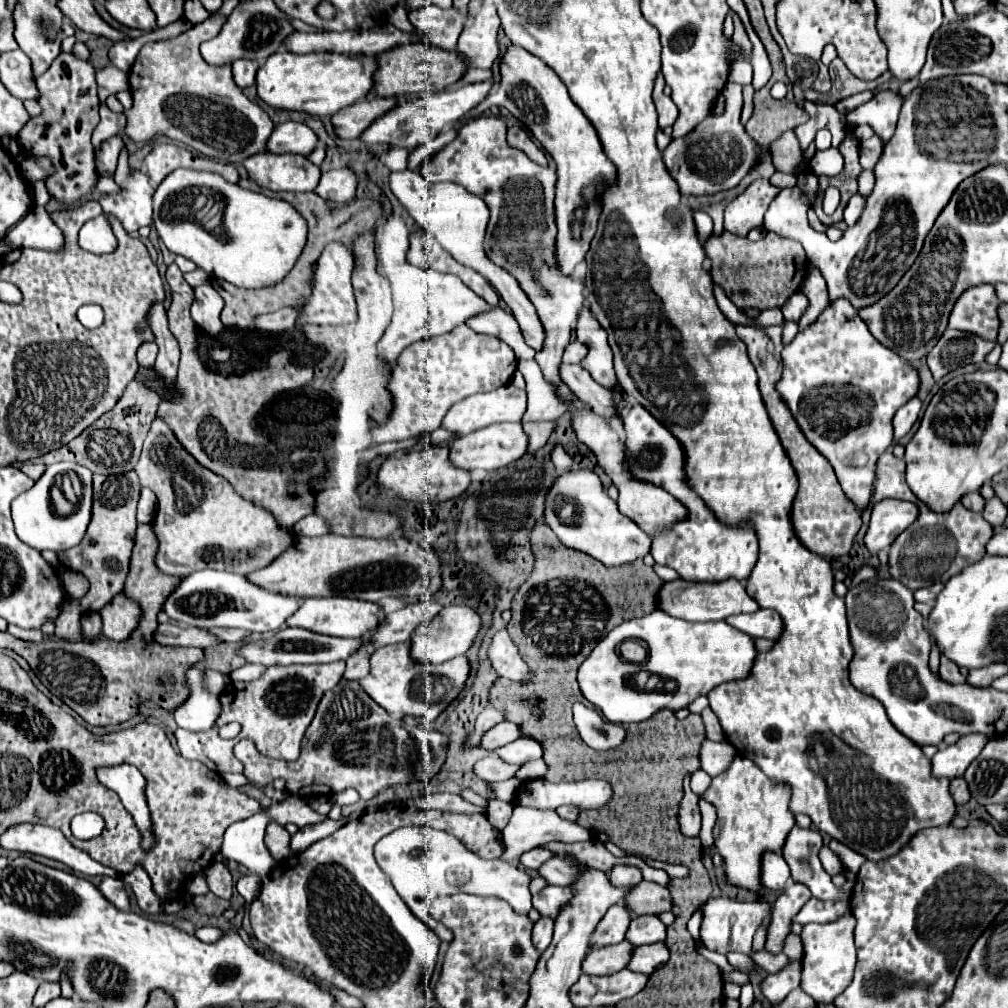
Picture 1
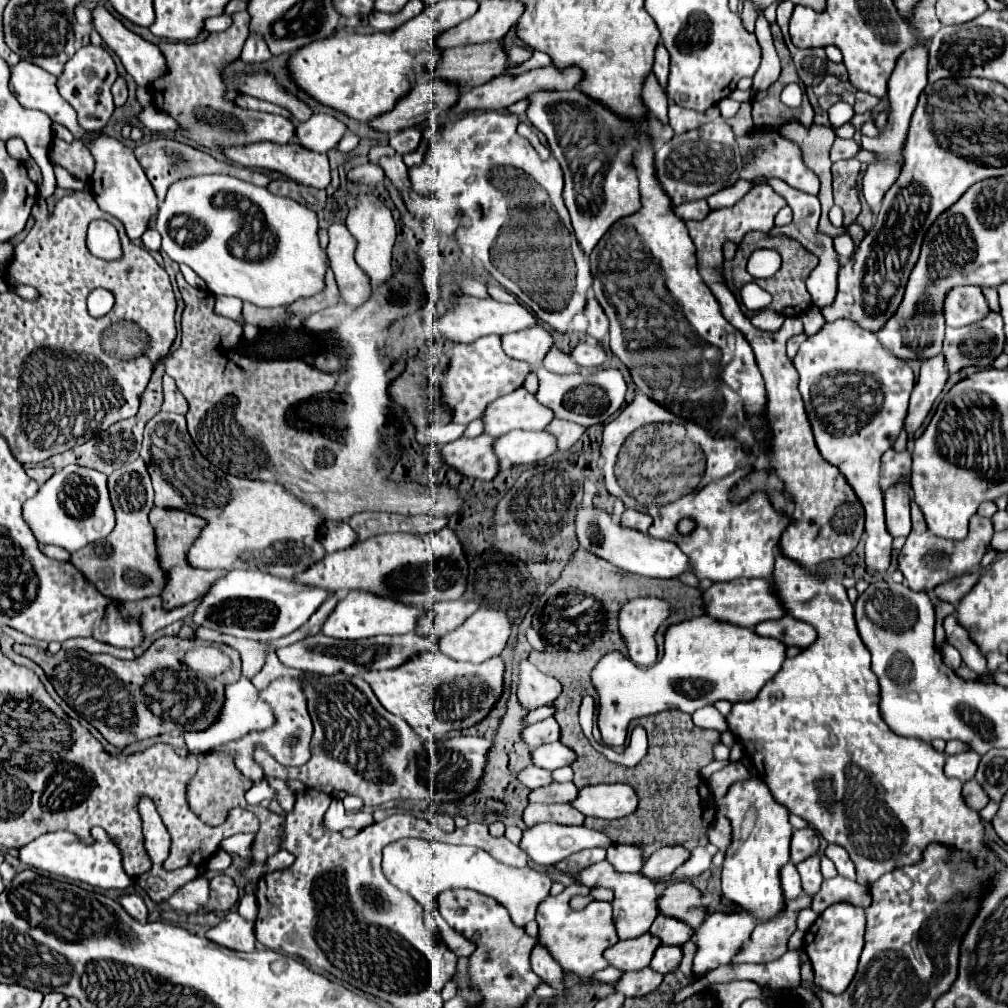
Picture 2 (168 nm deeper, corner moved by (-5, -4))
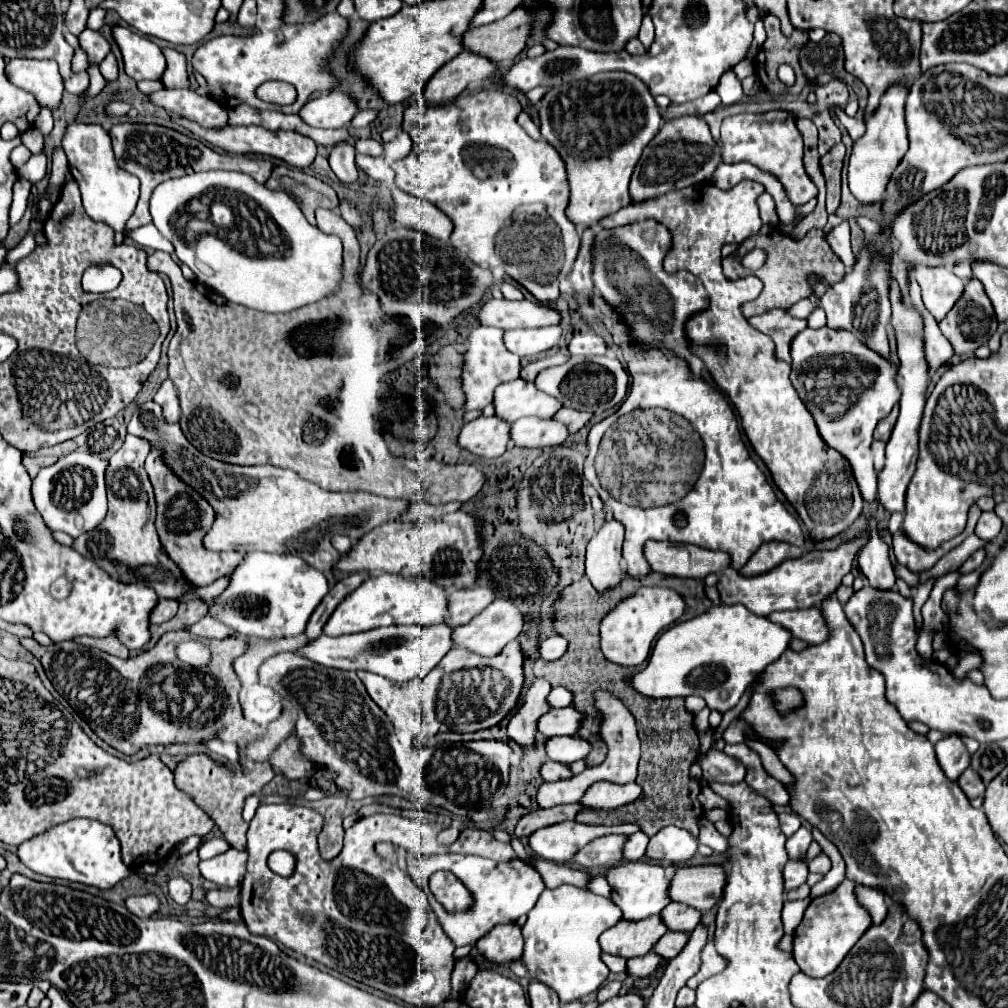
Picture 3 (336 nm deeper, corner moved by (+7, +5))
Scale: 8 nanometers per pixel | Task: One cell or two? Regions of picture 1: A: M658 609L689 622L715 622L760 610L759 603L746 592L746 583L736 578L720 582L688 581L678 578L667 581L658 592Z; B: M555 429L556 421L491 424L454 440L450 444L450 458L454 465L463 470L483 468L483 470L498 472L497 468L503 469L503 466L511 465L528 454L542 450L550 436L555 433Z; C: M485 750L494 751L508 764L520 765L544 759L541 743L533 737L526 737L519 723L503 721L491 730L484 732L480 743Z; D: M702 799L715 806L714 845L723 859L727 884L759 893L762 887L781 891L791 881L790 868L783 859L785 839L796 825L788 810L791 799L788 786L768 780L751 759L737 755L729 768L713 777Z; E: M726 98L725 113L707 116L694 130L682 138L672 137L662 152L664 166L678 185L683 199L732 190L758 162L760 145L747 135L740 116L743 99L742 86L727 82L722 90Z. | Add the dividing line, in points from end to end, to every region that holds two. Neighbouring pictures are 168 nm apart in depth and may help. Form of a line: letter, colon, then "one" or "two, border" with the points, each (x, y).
A: one
B: two, border (522, 423), (522, 429), (529, 442), (527, 446), (529, 453)
C: two, border (524, 737), (510, 741), (494, 751)
D: two, border (781, 853), (767, 851), (762, 856), (760, 868), (762, 886)
E: one

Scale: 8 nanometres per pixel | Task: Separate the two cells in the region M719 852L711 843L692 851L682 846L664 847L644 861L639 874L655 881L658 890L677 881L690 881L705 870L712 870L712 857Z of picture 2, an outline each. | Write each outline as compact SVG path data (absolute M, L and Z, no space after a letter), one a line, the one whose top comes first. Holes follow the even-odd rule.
M711 843L695 847L690 851L687 861L684 861L683 865L676 869L675 873L670 873L667 876L656 879L655 886L657 886L658 890L661 890L665 885L670 885L670 883L690 881L705 870L712 870L712 857L716 855L716 852L719 852L718 848Z
M682 846L660 848L645 859L639 874L656 881L667 874L675 873L689 856L690 851L685 850Z

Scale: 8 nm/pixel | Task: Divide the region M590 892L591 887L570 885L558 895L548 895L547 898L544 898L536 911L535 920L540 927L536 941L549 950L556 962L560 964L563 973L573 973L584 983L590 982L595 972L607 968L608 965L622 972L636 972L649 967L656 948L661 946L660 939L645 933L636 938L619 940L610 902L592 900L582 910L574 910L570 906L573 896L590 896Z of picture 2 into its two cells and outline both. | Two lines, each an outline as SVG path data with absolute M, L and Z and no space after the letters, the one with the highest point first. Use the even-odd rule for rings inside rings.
M584 885L566 886L558 895L548 895L538 905L535 920L538 922L540 942L549 950L556 962L560 964L563 973L573 973L580 977L582 982L590 982L593 974L608 967L603 952L609 946L619 941L616 935L612 904L604 900L592 900L582 910L574 910L570 906L573 896L590 896L591 887Z
M645 933L636 938L619 940L609 946L603 955L610 966L622 972L636 972L649 967L658 946L661 946L660 939Z

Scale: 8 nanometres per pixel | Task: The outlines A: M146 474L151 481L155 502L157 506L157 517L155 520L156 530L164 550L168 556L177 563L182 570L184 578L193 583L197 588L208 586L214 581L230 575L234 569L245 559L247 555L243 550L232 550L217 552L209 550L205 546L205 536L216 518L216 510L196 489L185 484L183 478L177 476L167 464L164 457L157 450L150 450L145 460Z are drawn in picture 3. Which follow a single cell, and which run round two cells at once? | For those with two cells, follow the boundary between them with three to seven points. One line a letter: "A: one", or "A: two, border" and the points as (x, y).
A: one

